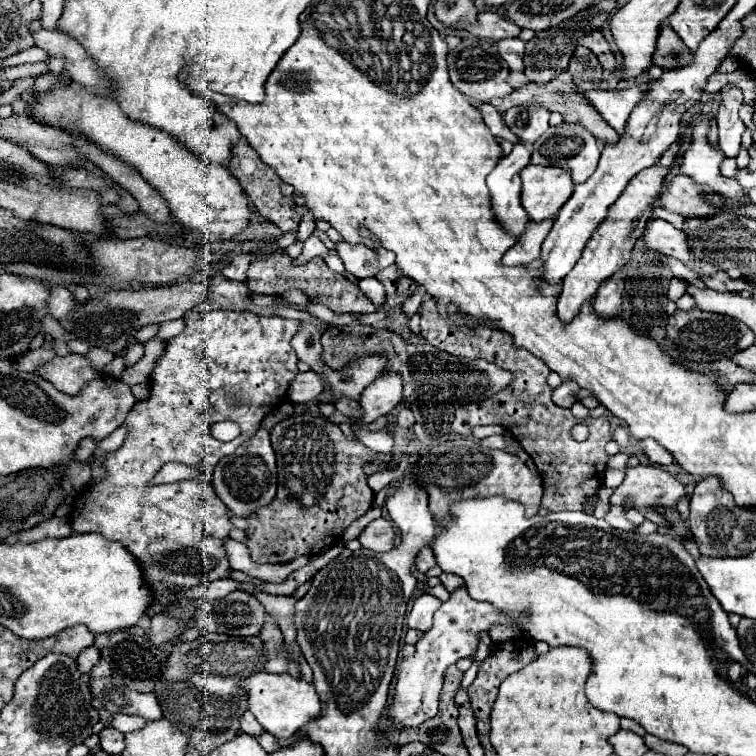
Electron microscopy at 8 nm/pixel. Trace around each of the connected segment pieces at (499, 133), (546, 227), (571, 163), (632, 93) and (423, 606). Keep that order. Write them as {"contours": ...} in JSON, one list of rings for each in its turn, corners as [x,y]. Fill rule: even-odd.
{"contours":[[[[481,104],[479,110],[481,110],[483,120],[485,120],[485,124],[489,126],[489,130],[491,130],[491,134],[493,134],[495,138],[509,140],[509,142],[513,142],[513,144],[519,142],[519,138],[515,138],[515,134],[511,134],[511,130],[507,130],[507,126],[503,126],[503,116],[501,116],[491,104]]],[[[549,218],[541,224],[537,222],[531,222],[527,232],[517,240],[517,244],[507,250],[507,254],[501,258],[503,266],[527,266],[531,264],[533,260],[539,258],[539,248],[541,248],[541,242],[545,240],[545,236],[549,234],[551,230],[551,224],[553,224],[555,218]]],[[[581,134],[581,148],[577,154],[573,154],[571,158],[563,158],[565,162],[565,170],[571,172],[571,178],[575,184],[581,184],[585,182],[597,168],[597,162],[599,162],[599,144],[595,138],[583,138]]],[[[575,82],[577,92],[603,116],[603,120],[617,130],[617,134],[623,134],[627,128],[627,118],[633,112],[633,108],[643,100],[643,94],[647,94],[649,84],[635,84],[631,88],[617,88],[617,90],[587,90],[581,82]]],[[[421,594],[411,612],[409,612],[409,618],[407,618],[407,624],[409,628],[415,628],[415,630],[421,630],[421,632],[427,632],[433,624],[433,614],[435,610],[441,606],[441,600],[431,596],[431,594]]]]}

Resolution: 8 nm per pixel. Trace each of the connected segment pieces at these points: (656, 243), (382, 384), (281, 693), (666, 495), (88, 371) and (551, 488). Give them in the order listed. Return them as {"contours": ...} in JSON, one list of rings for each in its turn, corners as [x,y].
{"contours":[[[[653,218],[651,222],[647,222],[647,230],[643,232],[643,242],[651,250],[657,250],[657,252],[661,252],[665,256],[673,256],[673,258],[681,260],[685,266],[689,266],[695,272],[713,274],[713,272],[719,270],[719,268],[715,268],[715,266],[699,260],[697,256],[693,256],[691,250],[689,250],[685,234],[681,230],[673,228],[665,220]]],[[[387,372],[367,386],[361,394],[363,422],[369,424],[383,414],[389,414],[403,402],[403,378],[397,372]]],[[[259,670],[251,674],[245,682],[241,682],[241,688],[249,694],[249,710],[255,714],[259,724],[275,738],[291,738],[305,724],[313,722],[321,714],[319,698],[313,684],[307,684],[305,680],[295,680],[291,678],[291,674],[269,674],[265,670]]],[[[659,466],[629,468],[621,486],[615,488],[611,504],[631,504],[637,510],[647,506],[675,506],[677,498],[685,494],[683,482]]],[[[69,354],[65,358],[55,356],[51,362],[37,370],[45,380],[49,380],[57,390],[77,396],[89,384],[89,380],[99,380],[97,368],[81,354]]],[[[425,298],[421,304],[421,336],[439,350],[465,358],[485,358],[487,362],[493,362],[495,366],[513,374],[513,382],[487,398],[487,402],[461,406],[455,412],[455,420],[451,424],[453,434],[471,436],[475,426],[503,426],[539,468],[545,482],[541,504],[551,512],[581,510],[583,498],[597,494],[597,488],[603,484],[601,480],[607,464],[605,444],[611,440],[611,426],[607,416],[587,418],[585,426],[589,428],[589,438],[577,442],[571,436],[571,428],[575,426],[571,410],[559,408],[551,402],[551,388],[547,386],[547,364],[541,362],[541,358],[535,358],[535,354],[529,350],[515,350],[511,336],[503,334],[501,330],[489,330],[485,326],[451,326],[451,322],[445,322],[445,318],[439,314],[437,302],[433,298]]]]}

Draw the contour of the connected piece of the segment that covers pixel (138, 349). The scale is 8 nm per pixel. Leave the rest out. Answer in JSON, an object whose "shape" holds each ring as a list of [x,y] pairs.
{"shape":[[[131,344],[131,346],[127,346],[123,358],[125,358],[125,364],[131,366],[131,364],[139,362],[141,356],[143,356],[143,346],[141,346],[141,344]]]}

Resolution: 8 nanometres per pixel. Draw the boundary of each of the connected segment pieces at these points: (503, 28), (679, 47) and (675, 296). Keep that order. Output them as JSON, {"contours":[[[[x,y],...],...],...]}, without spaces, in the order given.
{"contours":[[[[481,12],[475,26],[467,26],[469,32],[473,32],[479,38],[489,40],[503,40],[503,38],[517,38],[521,34],[521,28],[515,26],[511,20],[497,12]]],[[[663,24],[663,30],[659,30],[659,42],[655,46],[653,64],[661,66],[663,70],[673,70],[691,64],[691,58],[693,54],[683,44],[683,40],[673,32],[669,24]]],[[[671,278],[671,282],[669,282],[669,290],[667,290],[667,298],[669,298],[671,302],[677,302],[683,294],[685,294],[683,280],[681,280],[681,278]]]]}

